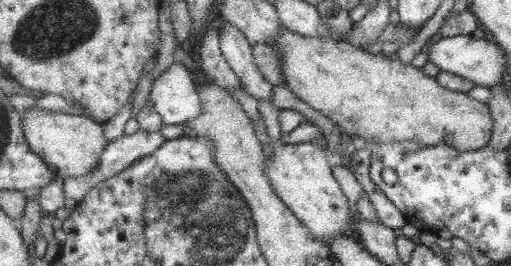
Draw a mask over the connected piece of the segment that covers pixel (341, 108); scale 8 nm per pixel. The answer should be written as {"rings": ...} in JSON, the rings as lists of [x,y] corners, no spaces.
{"rings":[[[282,27],[281,35],[271,43],[282,56],[282,77],[285,85],[301,101],[322,116],[341,127],[341,132],[358,135],[366,141],[376,141],[378,145],[398,141],[418,141],[418,145],[450,145],[454,149],[474,151],[489,145],[495,123],[492,109],[467,94],[446,89],[424,73],[422,68],[405,64],[382,54],[366,53],[347,41],[330,37],[307,37]]]}

